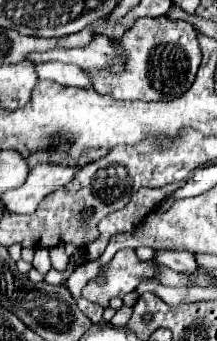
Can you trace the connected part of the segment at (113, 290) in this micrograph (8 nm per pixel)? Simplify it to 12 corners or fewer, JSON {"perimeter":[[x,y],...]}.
{"perimeter":[[122,249],[90,283],[82,297],[106,308],[123,298],[152,263]]}

